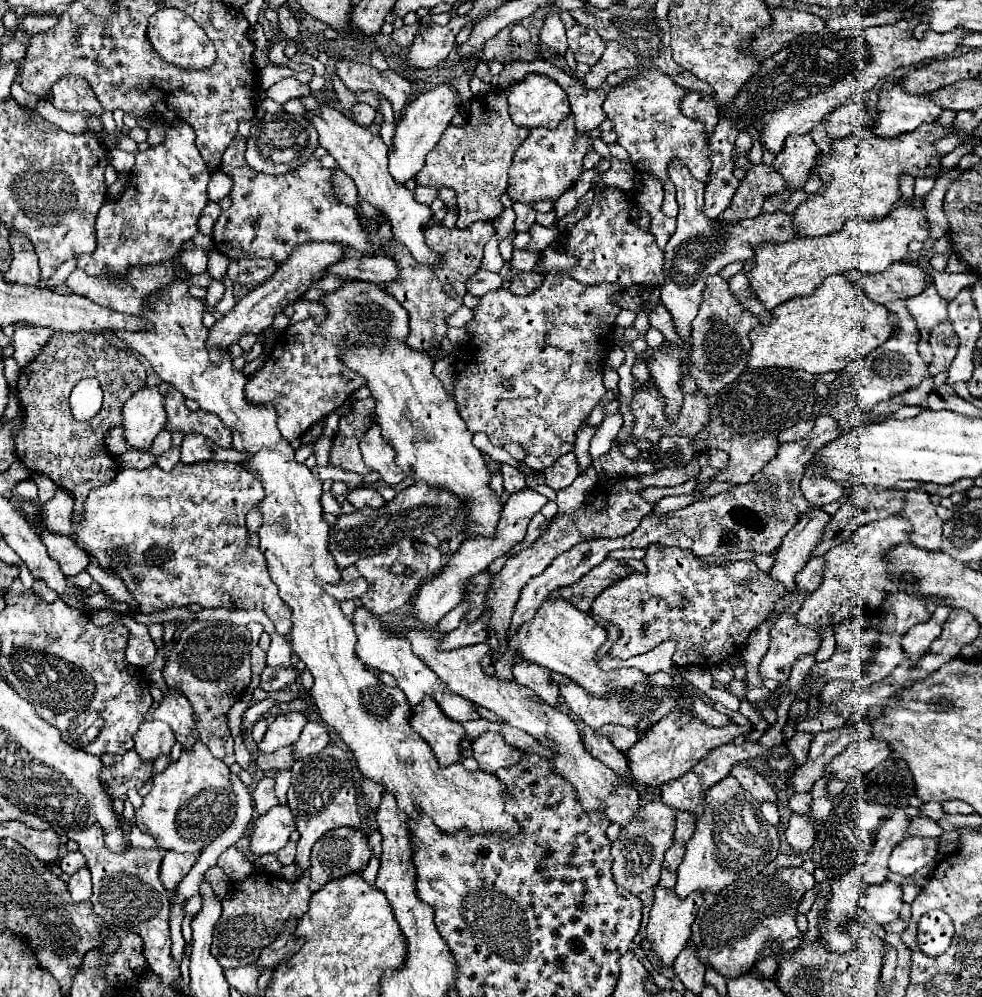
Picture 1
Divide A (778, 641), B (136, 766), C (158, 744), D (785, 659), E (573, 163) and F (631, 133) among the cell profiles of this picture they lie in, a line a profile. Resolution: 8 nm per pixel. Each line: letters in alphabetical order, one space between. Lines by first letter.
A D
B
C
E
F

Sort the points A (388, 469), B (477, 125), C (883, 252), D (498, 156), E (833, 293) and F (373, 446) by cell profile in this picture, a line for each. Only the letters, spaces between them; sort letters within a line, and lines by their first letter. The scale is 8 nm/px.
A F
B D
C
E

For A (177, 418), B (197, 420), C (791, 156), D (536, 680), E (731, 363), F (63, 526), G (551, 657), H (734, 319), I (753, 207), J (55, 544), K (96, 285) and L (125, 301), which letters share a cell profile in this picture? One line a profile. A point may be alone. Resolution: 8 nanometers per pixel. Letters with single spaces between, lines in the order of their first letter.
A B
C
D
E H
F
G
I
J
K L

